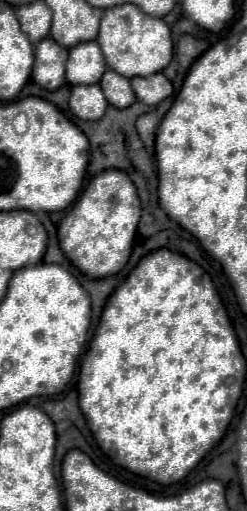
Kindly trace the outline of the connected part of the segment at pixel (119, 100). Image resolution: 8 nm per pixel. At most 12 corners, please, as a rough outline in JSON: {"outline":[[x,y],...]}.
{"outline":[[116,71],[102,75],[100,87],[112,107],[126,109],[136,97],[130,79]]}

